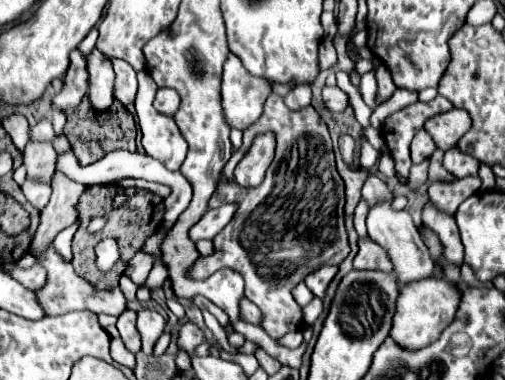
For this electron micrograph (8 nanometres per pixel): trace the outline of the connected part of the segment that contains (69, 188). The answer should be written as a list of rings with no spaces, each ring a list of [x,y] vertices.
[[[57,169],[51,179],[51,189],[53,189],[51,199],[45,205],[45,209],[41,211],[41,223],[39,223],[39,229],[31,243],[31,249],[37,255],[43,249],[47,251],[53,245],[53,239],[57,237],[59,231],[63,231],[65,227],[69,227],[77,221],[75,203],[85,193],[87,185],[69,179],[65,173],[61,173]]]

